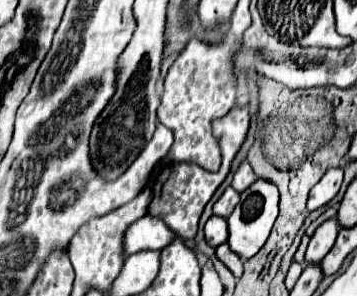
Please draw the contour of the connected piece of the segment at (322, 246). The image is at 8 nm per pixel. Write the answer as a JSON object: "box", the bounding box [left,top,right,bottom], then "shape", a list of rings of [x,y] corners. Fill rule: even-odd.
{"box":[306,219,338,265],"shape":[[[328,219],[324,221],[316,233],[312,235],[310,239],[310,245],[306,249],[306,265],[316,265],[324,259],[324,255],[332,249],[334,241],[336,241],[336,235],[338,235],[338,221],[334,219]]]}

